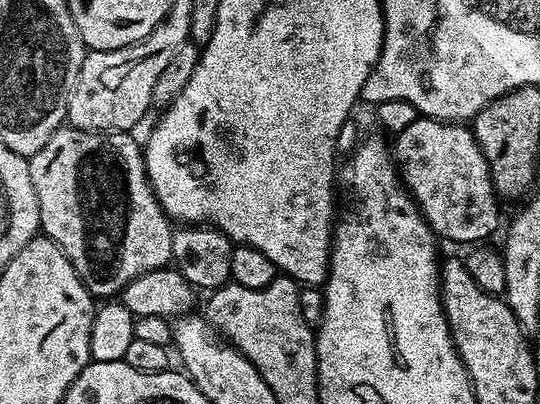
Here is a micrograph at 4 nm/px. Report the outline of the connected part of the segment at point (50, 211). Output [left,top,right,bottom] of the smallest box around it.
[28,124,173,298]

